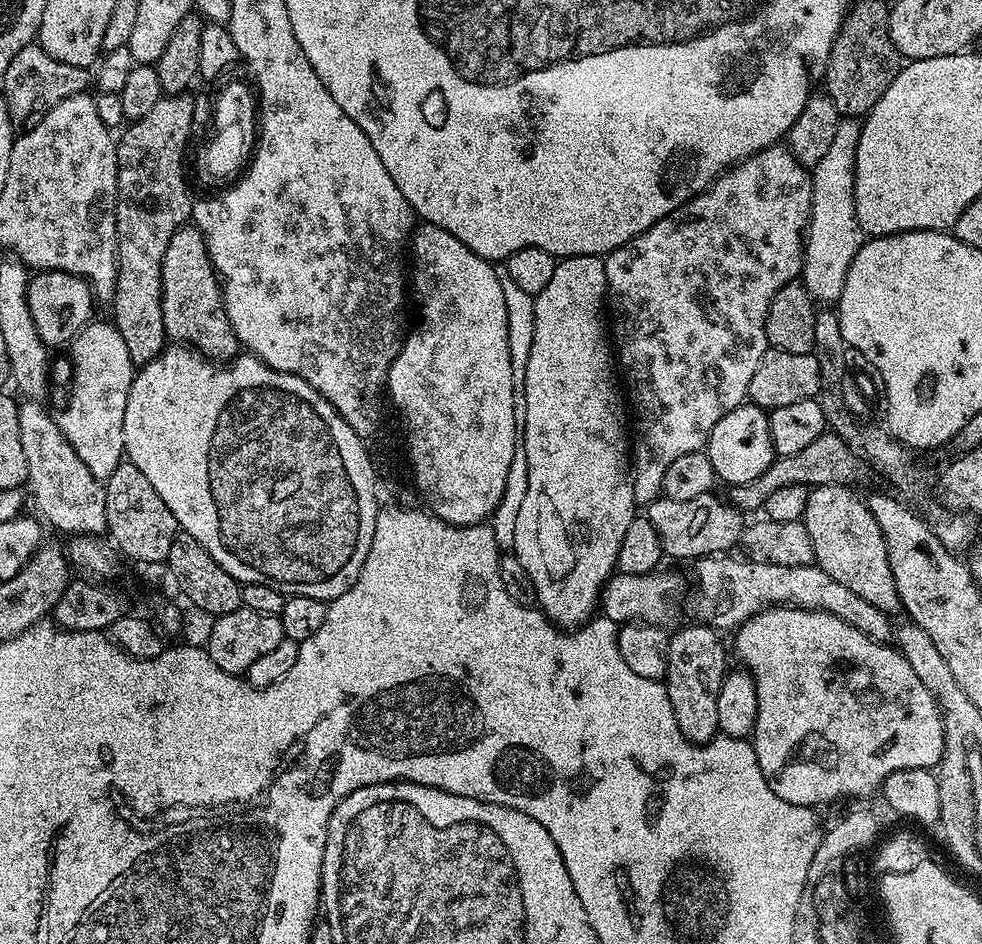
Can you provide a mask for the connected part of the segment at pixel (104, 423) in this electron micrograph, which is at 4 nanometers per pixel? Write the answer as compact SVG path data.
M89 322L73 338L72 393L68 396L68 413L59 417L60 430L75 454L89 467L90 473L107 478L125 459L122 422L126 418L128 391L132 385L134 365L122 334L115 323Z

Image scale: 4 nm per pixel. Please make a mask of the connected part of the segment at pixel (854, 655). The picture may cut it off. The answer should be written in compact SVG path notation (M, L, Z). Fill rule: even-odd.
M777 606L764 608L757 616L751 618L735 629L736 656L741 660L752 681L756 684L756 729L752 731L750 743L756 752L758 766L774 794L791 804L803 808L812 808L816 804L828 804L839 796L853 796L860 802L863 796L872 796L881 791L881 784L888 775L895 771L914 770L915 768L935 769L943 758L944 732L943 718L936 700L931 696L921 679L910 668L903 654L888 644L879 644L870 639L862 630L842 622L829 612L815 612L809 608Z

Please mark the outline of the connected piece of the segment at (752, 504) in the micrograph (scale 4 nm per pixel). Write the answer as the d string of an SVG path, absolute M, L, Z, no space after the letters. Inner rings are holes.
M825 430L810 446L798 450L798 454L786 454L776 456L765 472L758 474L754 482L749 484L734 484L727 489L727 499L740 509L741 513L749 514L755 510L763 509L766 498L774 494L781 486L794 486L795 484L807 484L809 489L818 486L830 486L831 484L846 484L857 486L868 476L869 465L865 457L859 451L854 450L853 445L836 435L832 430Z

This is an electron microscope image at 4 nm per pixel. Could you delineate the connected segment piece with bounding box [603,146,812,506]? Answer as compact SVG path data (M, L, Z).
M773 146L755 152L739 164L732 165L723 174L716 177L704 191L699 192L693 200L687 200L678 210L674 210L666 218L654 222L650 230L638 234L628 244L616 248L603 257L608 283L607 303L610 305L610 336L614 341L614 352L618 364L624 367L622 380L626 385L626 396L630 401L630 412L636 415L636 432L640 441L634 444L634 471L631 473L632 489L637 505L647 506L663 493L662 478L666 478L666 470L682 454L701 451L710 438L710 430L718 426L720 419L730 410L748 400L750 378L754 378L754 370L758 370L758 362L762 362L762 354L766 354L768 339L766 338L766 310L770 310L770 302L782 286L793 283L801 275L804 266L805 229L808 218L812 215L812 177L809 169L803 168L794 158L792 149L787 146Z

